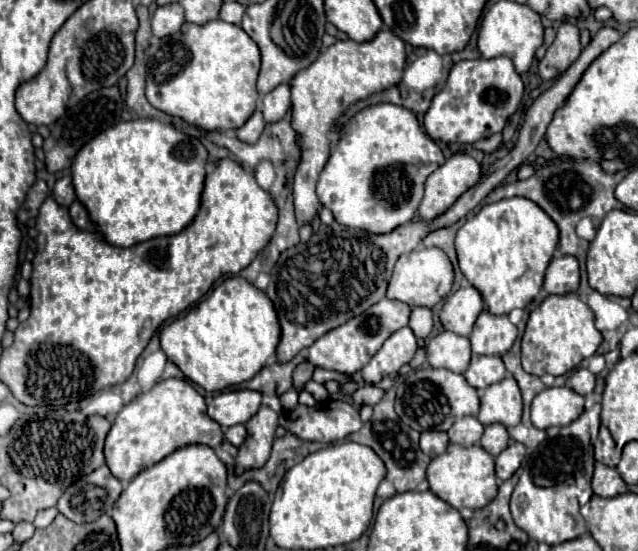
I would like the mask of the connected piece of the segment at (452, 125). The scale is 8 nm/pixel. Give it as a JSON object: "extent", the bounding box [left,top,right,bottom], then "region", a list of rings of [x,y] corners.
{"extent":[423,56,523,144],"region":[[[507,56],[491,60],[461,60],[451,68],[445,88],[433,98],[423,126],[433,140],[473,144],[501,132],[511,114],[517,110],[521,98],[523,82]]]}

